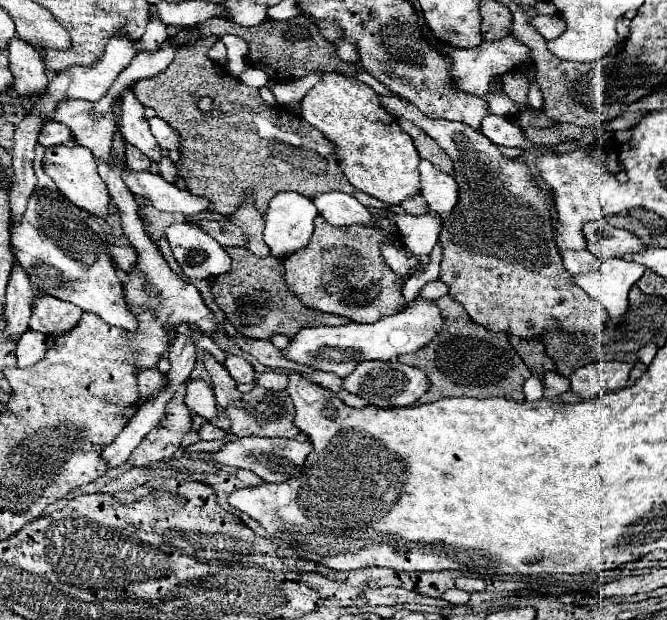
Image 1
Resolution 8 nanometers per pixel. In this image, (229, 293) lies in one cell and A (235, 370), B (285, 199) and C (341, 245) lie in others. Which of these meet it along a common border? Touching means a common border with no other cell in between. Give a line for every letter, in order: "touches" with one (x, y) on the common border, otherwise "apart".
A: apart
B: touches (276, 256)
C: touches (306, 304)

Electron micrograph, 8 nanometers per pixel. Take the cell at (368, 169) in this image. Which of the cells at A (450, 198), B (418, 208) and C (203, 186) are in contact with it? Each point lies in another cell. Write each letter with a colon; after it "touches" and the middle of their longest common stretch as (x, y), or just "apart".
A: touches (419, 175)
B: touches (410, 197)
C: touches (337, 159)

